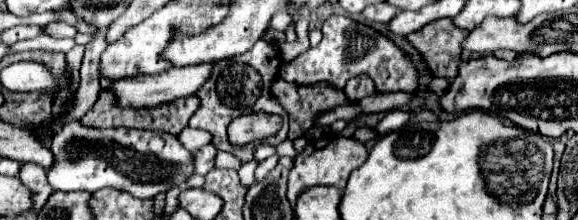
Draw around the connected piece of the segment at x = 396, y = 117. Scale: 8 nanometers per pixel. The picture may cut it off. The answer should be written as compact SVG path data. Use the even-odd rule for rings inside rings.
M391 110L391 112L387 112L387 116L375 126L375 130L377 130L379 136L385 136L387 132L397 130L399 126L405 126L405 124L409 122L409 118L411 118L411 112L409 112L409 110Z

